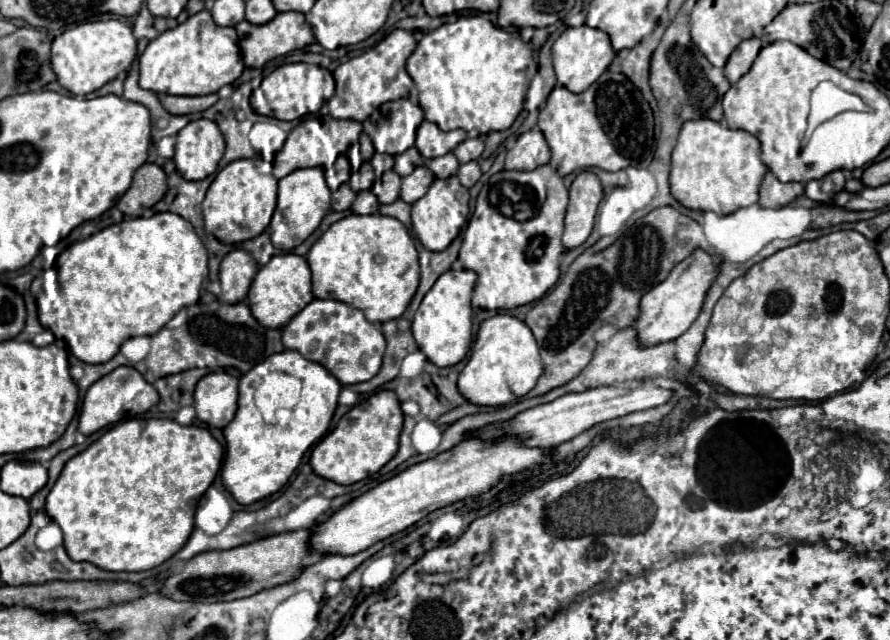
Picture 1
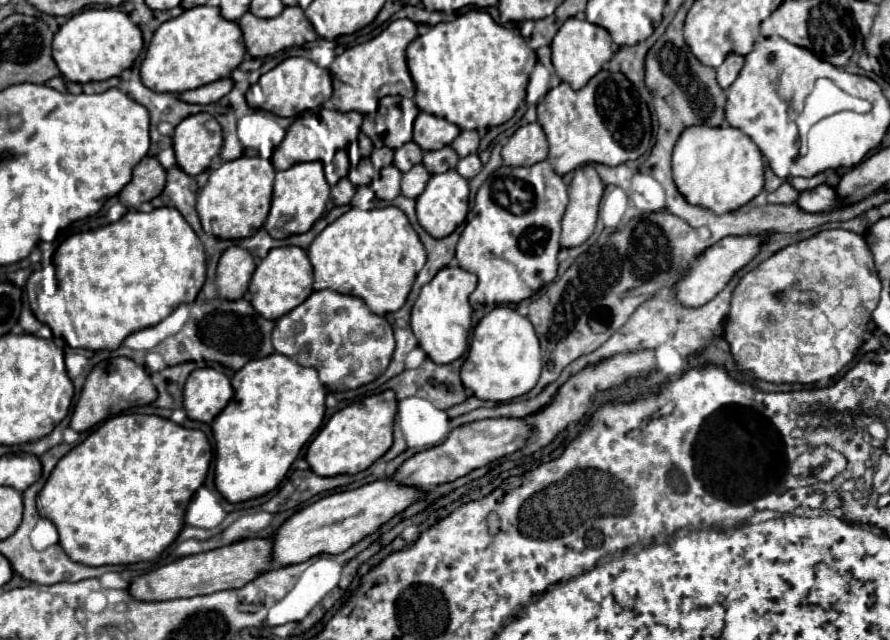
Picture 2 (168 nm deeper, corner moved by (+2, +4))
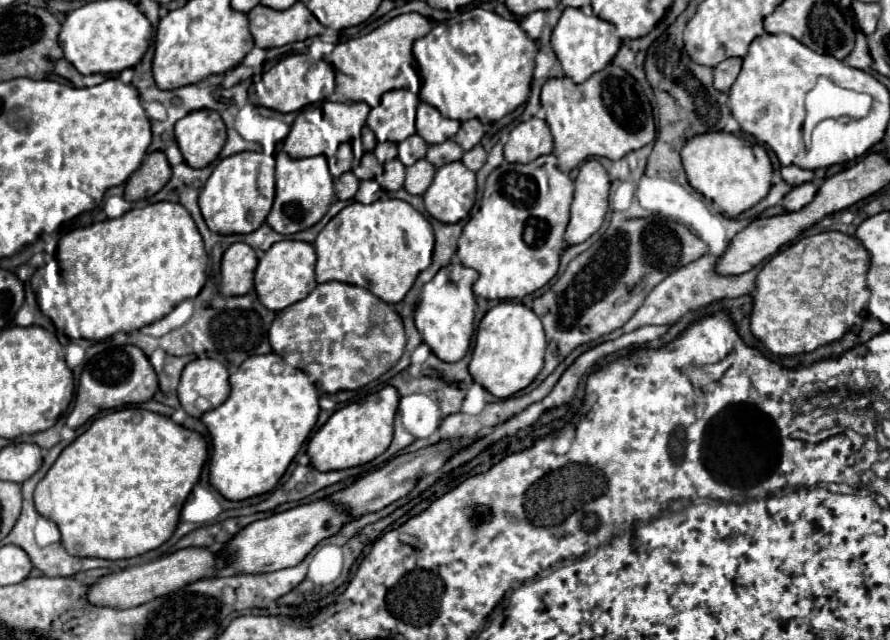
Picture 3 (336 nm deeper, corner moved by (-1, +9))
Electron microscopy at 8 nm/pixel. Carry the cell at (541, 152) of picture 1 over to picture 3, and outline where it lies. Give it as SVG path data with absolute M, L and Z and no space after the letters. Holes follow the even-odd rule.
M539 117L519 123L505 143L505 159L509 163L531 163L541 155L551 153L553 137L547 123Z

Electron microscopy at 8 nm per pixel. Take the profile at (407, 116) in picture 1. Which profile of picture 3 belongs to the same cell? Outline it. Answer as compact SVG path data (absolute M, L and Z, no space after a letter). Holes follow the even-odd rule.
M409 89L387 91L381 97L381 103L371 109L367 117L367 127L375 133L377 141L405 141L415 133L415 109L419 97Z

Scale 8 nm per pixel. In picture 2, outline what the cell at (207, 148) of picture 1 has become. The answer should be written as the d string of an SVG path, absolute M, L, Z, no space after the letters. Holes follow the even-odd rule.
M194 114L184 118L172 136L178 166L196 176L208 170L212 158L222 148L222 128L210 114Z

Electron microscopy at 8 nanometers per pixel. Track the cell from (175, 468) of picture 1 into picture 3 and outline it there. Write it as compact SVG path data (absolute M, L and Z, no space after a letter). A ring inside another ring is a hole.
M119 409L119 411L111 411L111 413L95 419L83 435L79 435L71 445L67 445L61 451L61 455L51 465L51 469L47 471L47 475L35 487L35 493L33 493L33 497L35 497L35 509L43 517L51 519L59 527L59 531L61 531L61 545L67 549L67 553L71 553L75 557L99 557L99 559L127 559L127 557L137 557L141 553L157 549L159 545L163 545L173 535L173 531L175 531L175 527L179 523L181 507L183 507L185 499L189 497L193 485L197 483L205 461L207 461L207 443L205 443L205 439L199 433L189 431L189 429L173 423L169 417L153 413L153 411L145 411L145 409Z

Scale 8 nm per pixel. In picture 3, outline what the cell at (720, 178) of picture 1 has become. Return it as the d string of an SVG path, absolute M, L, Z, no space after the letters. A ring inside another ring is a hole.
M703 133L689 139L681 151L681 159L691 187L719 205L721 211L729 217L737 217L751 209L771 189L773 167L767 151L731 133Z

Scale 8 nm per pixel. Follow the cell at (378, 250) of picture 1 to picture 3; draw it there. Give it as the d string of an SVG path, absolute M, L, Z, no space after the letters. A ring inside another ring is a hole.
M379 199L371 205L363 203L349 203L345 209L341 209L317 235L313 247L317 254L315 275L317 283L327 281L341 281L365 287L373 291L381 301L385 303L399 303L411 285L415 283L417 275L425 271L431 263L431 245L435 245L435 235L431 223L407 201L401 199Z

